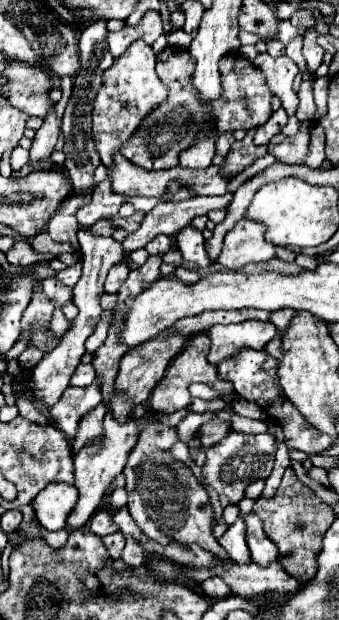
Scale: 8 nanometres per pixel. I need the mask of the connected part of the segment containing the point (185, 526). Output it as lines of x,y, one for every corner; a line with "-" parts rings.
147,423
145,431
139,435
139,443
131,451
129,461
123,469
127,477
129,513
151,541
157,541
161,545
169,545
175,541
183,547
197,545
213,553
217,559
227,561
229,555
225,555
225,549
219,545
211,529
213,507
209,503
207,491
193,477
191,469
185,463
175,461
169,453
171,445
177,441
179,437
175,429
163,423

